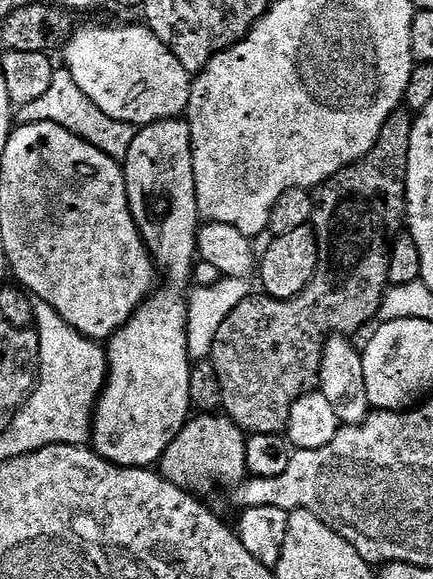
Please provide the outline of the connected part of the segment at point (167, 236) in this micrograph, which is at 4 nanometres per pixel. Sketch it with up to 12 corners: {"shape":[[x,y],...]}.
{"shape":[[186,118],[140,127],[127,204],[167,280],[106,344],[90,446],[154,468],[193,408],[201,226]]}

